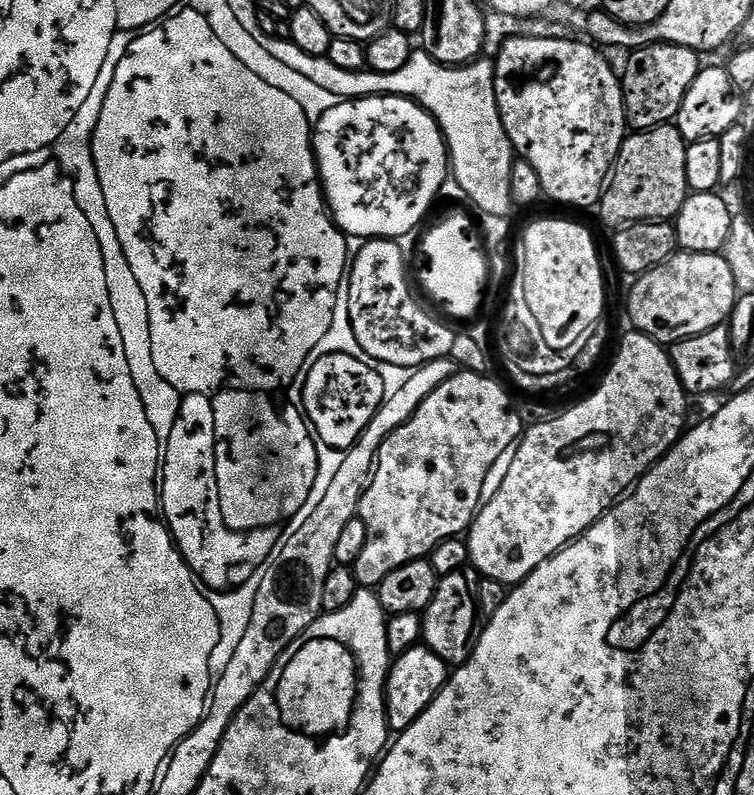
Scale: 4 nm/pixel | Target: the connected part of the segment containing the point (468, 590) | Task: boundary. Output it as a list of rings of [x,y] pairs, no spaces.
[[[471,566],[454,570],[454,574],[446,574],[439,577],[434,590],[434,598],[430,602],[430,606],[425,608],[422,613],[424,622],[423,643],[434,654],[438,654],[438,658],[442,658],[444,663],[449,666],[465,664],[476,646],[476,638],[482,627],[482,617],[478,606],[478,586],[481,579],[480,573]]]

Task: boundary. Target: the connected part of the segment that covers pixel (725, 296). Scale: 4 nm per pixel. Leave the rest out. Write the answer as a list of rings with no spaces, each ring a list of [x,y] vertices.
[[[677,251],[675,255],[648,272],[637,275],[634,282],[636,285],[628,292],[628,316],[632,319],[631,327],[665,346],[677,340],[690,338],[694,334],[702,334],[711,328],[721,327],[731,317],[732,308],[738,299],[734,274],[730,274],[726,258],[714,252]]]

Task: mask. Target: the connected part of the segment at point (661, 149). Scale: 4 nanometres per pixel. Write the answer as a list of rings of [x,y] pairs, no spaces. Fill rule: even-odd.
[[[675,123],[659,124],[656,128],[645,128],[625,135],[624,145],[612,166],[610,183],[605,187],[600,198],[598,213],[612,230],[619,230],[627,225],[640,221],[675,221],[676,215],[682,210],[686,198],[690,194],[686,182],[686,150],[688,144],[679,133]]]

